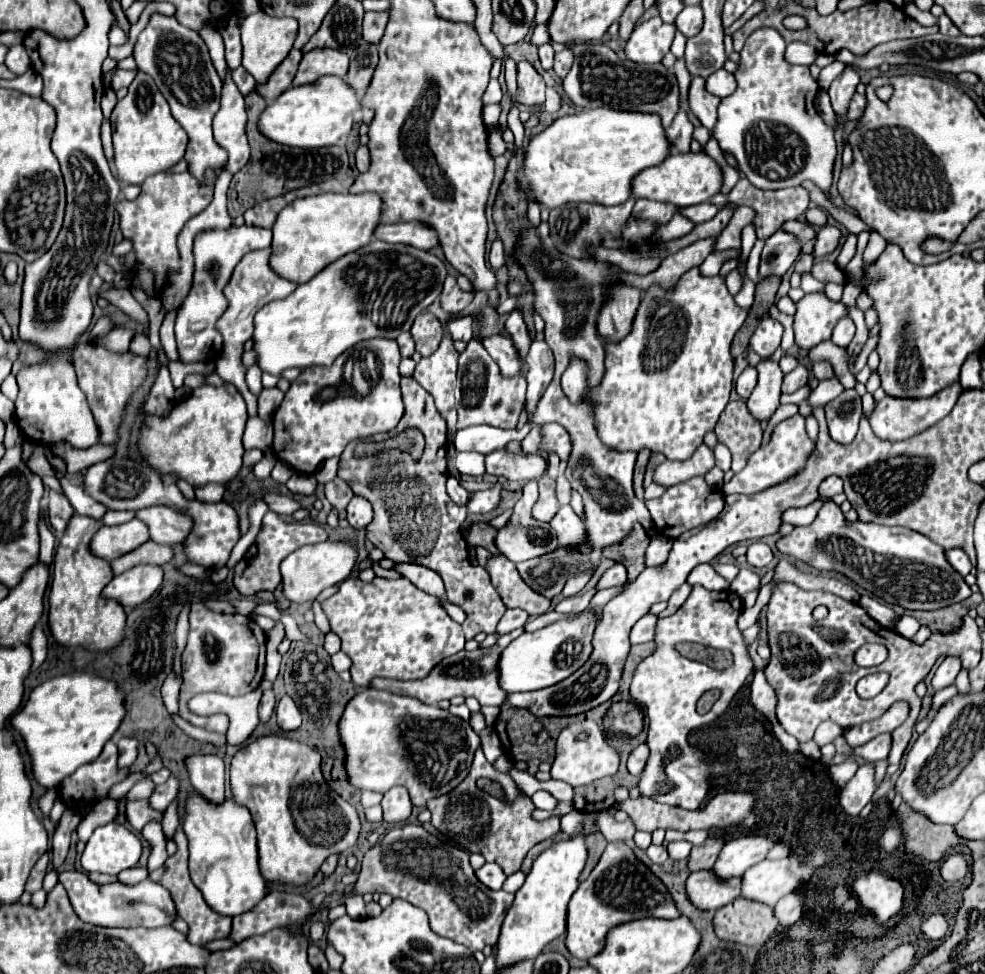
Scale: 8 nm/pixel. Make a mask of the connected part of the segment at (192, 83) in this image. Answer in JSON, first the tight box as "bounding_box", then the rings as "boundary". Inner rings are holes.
{"bounding_box":[133,14,227,184],"boundary":[[[153,14],[145,30],[139,34],[133,56],[137,68],[155,80],[157,88],[169,102],[175,120],[185,128],[189,136],[185,160],[189,164],[187,170],[191,172],[191,176],[195,176],[199,184],[205,182],[207,170],[213,170],[219,176],[227,164],[227,152],[213,138],[213,116],[221,106],[223,82],[219,80],[211,64],[209,50],[201,36],[181,26],[177,20],[173,20],[173,16]]]}

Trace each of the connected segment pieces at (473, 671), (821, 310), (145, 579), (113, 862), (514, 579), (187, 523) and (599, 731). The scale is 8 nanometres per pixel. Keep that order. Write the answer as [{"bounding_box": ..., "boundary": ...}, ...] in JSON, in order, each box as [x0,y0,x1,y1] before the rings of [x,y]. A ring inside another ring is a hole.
[{"bounding_box":[371,646,507,706],"boundary":[[[495,646],[487,648],[487,650],[473,650],[473,652],[459,652],[455,656],[449,656],[445,658],[433,672],[431,676],[423,678],[423,680],[409,680],[409,682],[401,682],[401,680],[383,680],[383,678],[377,678],[373,680],[371,688],[379,688],[379,690],[389,690],[389,692],[395,692],[395,694],[403,694],[403,696],[415,696],[419,700],[423,700],[425,704],[437,704],[439,700],[449,700],[453,696],[473,696],[479,700],[481,706],[501,706],[505,702],[505,696],[507,692],[499,686],[499,688],[481,688],[485,684],[491,684],[491,682],[499,682],[499,676],[497,676],[497,660],[501,656],[503,650],[497,650]],[[461,680],[467,682],[465,686],[479,686],[479,688],[461,688]]]},{"bounding_box":[795,294,847,352],"boundary":[[[805,294],[797,302],[795,344],[809,352],[831,338],[835,324],[843,316],[847,316],[847,308],[841,302],[831,302],[825,294]]]},{"bounding_box":[103,564,163,606],"boundary":[[[141,564],[115,576],[103,590],[107,598],[119,600],[123,606],[139,606],[145,602],[163,582],[163,568],[153,564]]]},{"bounding_box":[81,822,141,874],"boundary":[[[109,822],[93,832],[83,854],[81,866],[85,872],[119,874],[133,868],[141,858],[141,840],[117,822]]]},{"bounding_box":[487,556,551,616],"boundary":[[[491,556],[487,562],[487,572],[507,608],[521,608],[529,616],[539,616],[549,610],[551,600],[531,590],[521,580],[517,568],[513,568],[513,562],[505,556]]]},{"bounding_box":[137,506,193,544],"boundary":[[[149,506],[137,512],[151,530],[151,540],[159,544],[183,544],[193,530],[193,520],[187,514],[179,514],[169,506]]]},{"bounding_box":[551,719,619,787],"boundary":[[[584,719],[564,728],[557,738],[557,756],[551,765],[553,779],[564,781],[573,787],[595,782],[603,776],[613,776],[619,768],[619,758],[607,758],[605,732],[600,724]]]}]

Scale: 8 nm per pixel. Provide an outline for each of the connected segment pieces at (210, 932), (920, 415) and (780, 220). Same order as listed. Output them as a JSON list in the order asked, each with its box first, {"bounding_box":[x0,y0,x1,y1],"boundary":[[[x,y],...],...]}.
[{"bounding_box":[149,818,231,946],"boundary":[[[183,818],[179,820],[179,828],[177,828],[177,832],[175,832],[175,836],[173,836],[173,840],[177,842],[177,848],[179,848],[177,854],[175,854],[175,856],[169,856],[161,868],[157,868],[157,870],[153,870],[153,872],[149,874],[149,878],[151,878],[153,882],[163,884],[163,886],[171,892],[171,898],[173,898],[173,902],[175,902],[175,908],[177,908],[179,918],[183,918],[183,920],[189,924],[187,940],[191,940],[191,944],[201,946],[201,944],[211,942],[211,940],[215,940],[215,938],[227,938],[229,932],[231,932],[231,918],[213,912],[213,910],[205,904],[205,900],[203,900],[201,892],[197,890],[197,886],[191,882],[191,878],[189,878],[189,868],[187,868],[187,854],[189,854],[189,850],[187,850],[187,838],[181,834],[181,828],[183,828]]]},{"bounding_box":[869,384,961,440],"boundary":[[[953,384],[949,388],[945,388],[943,392],[935,394],[933,398],[923,398],[923,400],[903,400],[903,398],[891,398],[885,396],[881,402],[875,404],[875,410],[869,418],[869,424],[873,428],[873,432],[883,438],[883,440],[905,440],[911,438],[919,432],[923,432],[925,428],[933,426],[935,422],[943,420],[955,406],[959,394],[961,394],[961,384]]]},{"bounding_box":[709,178,809,240],"boundary":[[[741,178],[729,194],[717,194],[709,200],[711,204],[717,204],[719,208],[727,206],[727,204],[735,204],[735,206],[749,206],[753,210],[757,210],[757,218],[754,218],[753,225],[756,228],[756,235],[759,240],[767,240],[769,236],[774,234],[787,220],[797,220],[801,214],[805,214],[805,210],[809,208],[809,190],[805,190],[803,186],[795,186],[795,188],[783,188],[783,190],[775,190],[775,192],[763,192],[753,188],[753,184],[749,184],[749,180]]]}]

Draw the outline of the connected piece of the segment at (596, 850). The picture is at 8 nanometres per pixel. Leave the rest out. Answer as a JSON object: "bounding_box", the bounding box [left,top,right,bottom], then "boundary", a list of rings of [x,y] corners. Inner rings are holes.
{"bounding_box":[581,834,605,880],"boundary":[[[595,834],[595,836],[589,836],[587,838],[587,848],[589,848],[589,860],[587,860],[587,866],[585,866],[585,870],[583,870],[583,874],[581,874],[581,880],[585,880],[589,874],[591,874],[591,870],[595,868],[595,864],[599,862],[599,858],[601,858],[601,854],[603,854],[603,850],[605,850],[605,838],[601,836],[601,834]]]}

